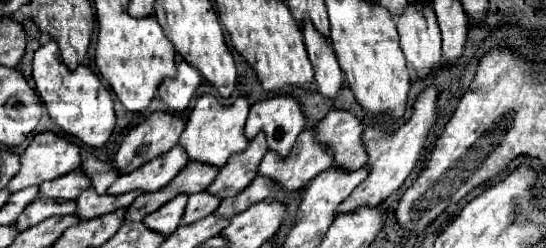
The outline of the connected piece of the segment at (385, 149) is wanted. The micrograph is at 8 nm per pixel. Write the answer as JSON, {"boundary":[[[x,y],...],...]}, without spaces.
{"boundary":[[[429,86],[425,88],[425,92],[419,96],[415,108],[413,108],[413,116],[409,118],[409,122],[405,122],[403,126],[399,126],[393,134],[385,134],[379,126],[375,128],[365,128],[361,140],[363,146],[367,150],[367,166],[369,166],[369,176],[351,192],[351,196],[339,204],[335,216],[341,214],[349,214],[359,210],[361,206],[379,206],[385,198],[389,198],[395,190],[401,188],[401,184],[407,180],[407,176],[411,174],[411,170],[415,168],[419,156],[421,156],[421,148],[427,140],[427,134],[431,130],[431,126],[435,124],[435,116],[437,116],[437,88]]]}

